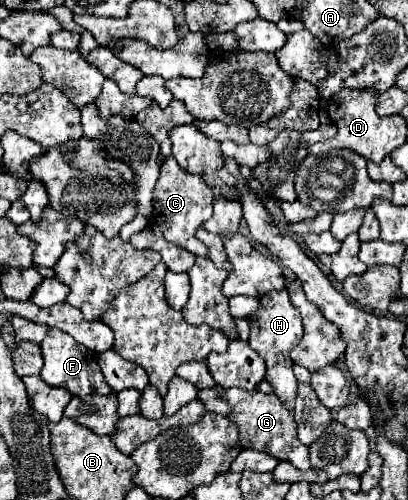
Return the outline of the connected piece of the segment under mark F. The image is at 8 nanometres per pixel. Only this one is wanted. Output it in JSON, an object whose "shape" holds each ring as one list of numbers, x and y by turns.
{"shape":[[50,327,48,335,40,343,40,349,42,349,42,359,44,359,44,367,40,371,40,377,42,377,44,383,48,383,52,387,64,387,76,397,84,397,84,395,90,395,90,393,108,395,112,391,110,385,106,385,102,371,98,369,98,363,96,363,98,355,94,351,86,349,84,345,80,345,78,341,74,341,64,331]]}

